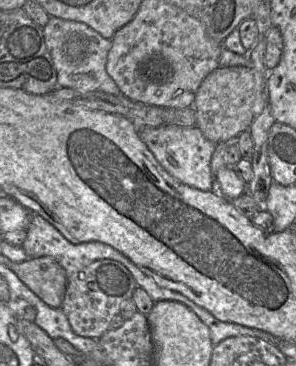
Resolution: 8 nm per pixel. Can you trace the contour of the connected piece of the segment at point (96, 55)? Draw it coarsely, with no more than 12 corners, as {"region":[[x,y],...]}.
{"region":[[50,16],[57,86],[123,95],[106,72],[110,39]]}

